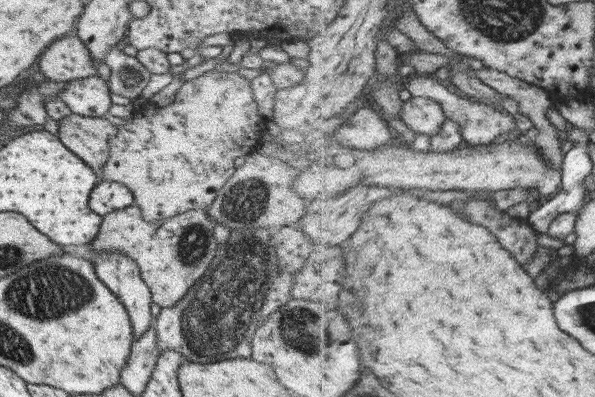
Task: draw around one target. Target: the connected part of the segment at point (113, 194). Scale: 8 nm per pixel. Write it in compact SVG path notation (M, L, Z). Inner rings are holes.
M97 181L89 193L89 209L101 216L131 206L132 201L131 191L115 181Z

